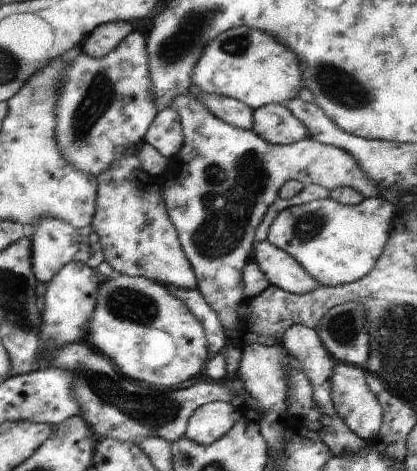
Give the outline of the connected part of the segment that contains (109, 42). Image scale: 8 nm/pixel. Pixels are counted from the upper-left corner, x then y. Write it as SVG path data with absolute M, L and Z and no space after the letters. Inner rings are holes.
M114 22L98 27L81 45L90 57L102 58L119 47L132 32L132 23Z

